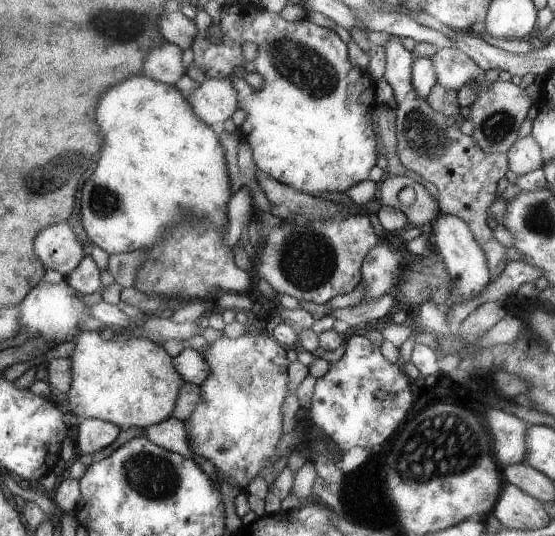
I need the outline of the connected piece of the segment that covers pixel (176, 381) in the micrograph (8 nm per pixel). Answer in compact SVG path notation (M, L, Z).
M83 331L77 338L77 346L69 354L72 362L73 380L67 394L70 400L69 411L75 416L88 419L101 419L116 423L121 430L128 432L133 428L147 428L165 422L174 416L179 402L180 390L185 384L176 365L165 349L149 339L133 337L127 340L115 338L103 340L100 331Z

